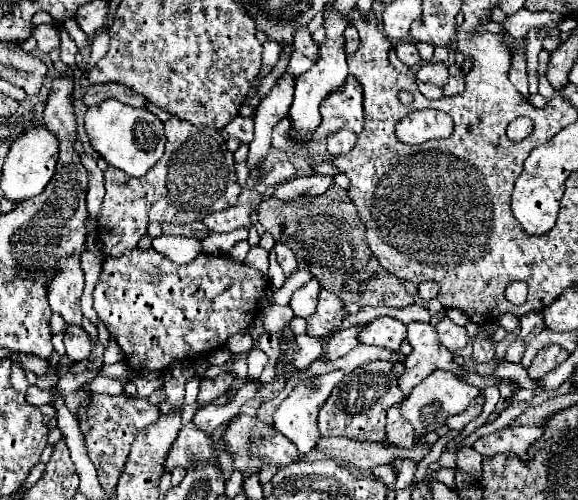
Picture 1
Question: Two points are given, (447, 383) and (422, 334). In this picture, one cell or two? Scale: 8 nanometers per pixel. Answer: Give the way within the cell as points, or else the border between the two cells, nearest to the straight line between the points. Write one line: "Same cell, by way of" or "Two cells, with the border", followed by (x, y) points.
Two cells, with the border (405, 397), (408, 397), (412, 389), (434, 371), (450, 370), (454, 375), (461, 377)

